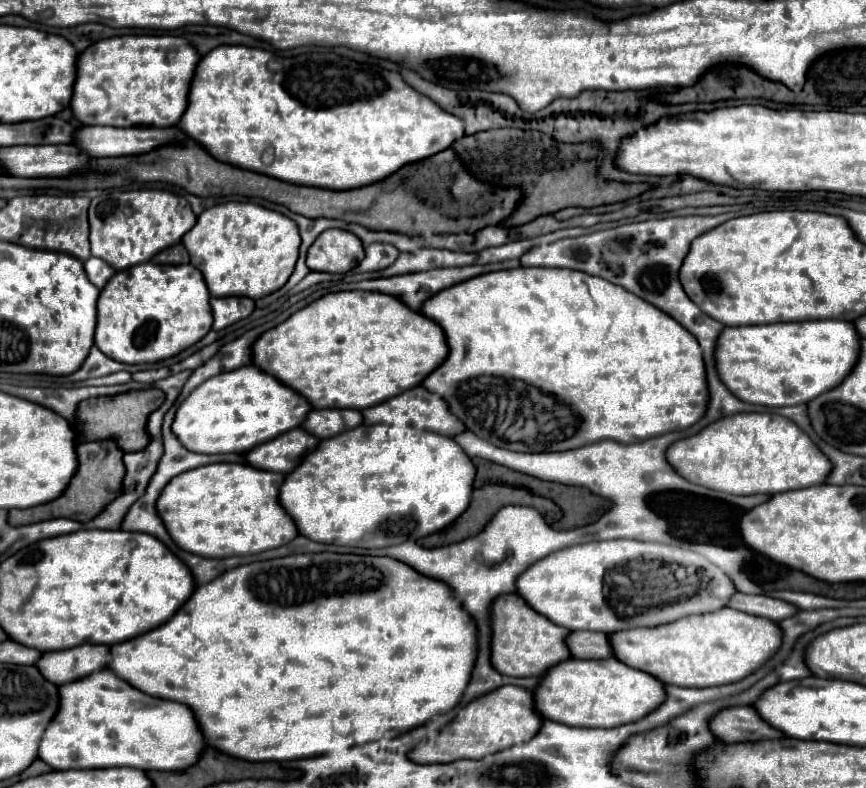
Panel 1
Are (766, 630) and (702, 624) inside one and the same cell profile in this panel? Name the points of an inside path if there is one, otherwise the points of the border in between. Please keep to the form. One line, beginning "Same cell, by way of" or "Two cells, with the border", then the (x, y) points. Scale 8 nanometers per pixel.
Same cell, by way of (749, 636), (742, 641)

